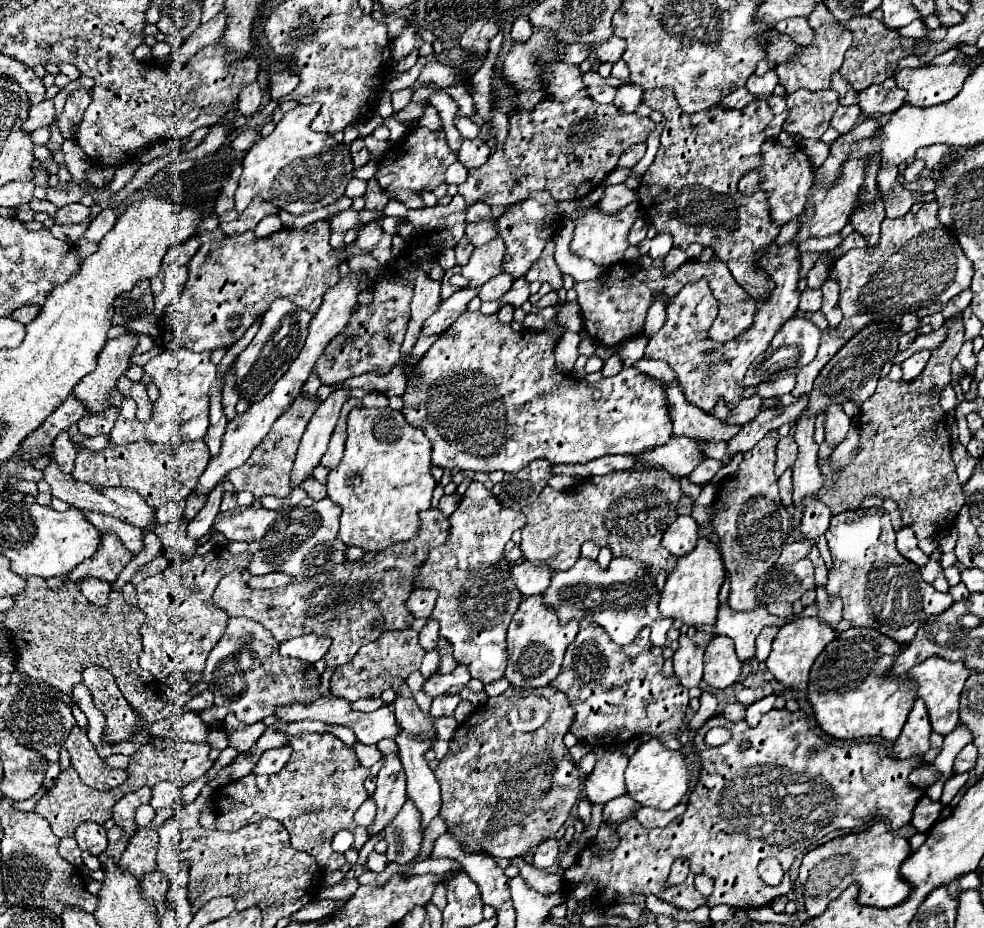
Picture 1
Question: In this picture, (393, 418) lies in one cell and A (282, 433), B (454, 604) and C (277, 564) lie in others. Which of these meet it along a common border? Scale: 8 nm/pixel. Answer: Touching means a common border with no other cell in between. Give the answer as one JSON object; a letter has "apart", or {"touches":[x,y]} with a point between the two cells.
{"A":"apart","B":"apart","C":{"touches":[338,520]}}

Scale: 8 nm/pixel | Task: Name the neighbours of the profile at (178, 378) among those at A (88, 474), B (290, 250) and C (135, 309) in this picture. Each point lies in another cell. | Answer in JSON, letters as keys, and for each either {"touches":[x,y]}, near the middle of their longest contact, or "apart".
{"A":{"touches":[155,442]},"B":{"touches":[187,349]},"C":"apart"}

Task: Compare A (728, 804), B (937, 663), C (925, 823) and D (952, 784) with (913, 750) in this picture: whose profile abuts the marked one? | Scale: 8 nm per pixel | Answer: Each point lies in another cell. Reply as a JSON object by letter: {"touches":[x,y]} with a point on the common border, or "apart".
{"A":{"touches":[905,758]},"B":{"touches":[927,712]},"C":"apart","D":"apart"}

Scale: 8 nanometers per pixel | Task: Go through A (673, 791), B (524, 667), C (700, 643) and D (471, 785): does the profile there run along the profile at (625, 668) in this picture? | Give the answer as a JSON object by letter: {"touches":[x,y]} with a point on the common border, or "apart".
{"A":{"touches":[658,737]},"B":{"touches":[565,651]},"C":{"touches":[680,682]},"D":{"touches":[567,700]}}

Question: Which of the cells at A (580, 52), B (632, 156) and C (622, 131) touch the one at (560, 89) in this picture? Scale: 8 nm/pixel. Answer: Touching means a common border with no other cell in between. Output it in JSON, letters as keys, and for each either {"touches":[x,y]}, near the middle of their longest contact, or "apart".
{"A":{"touches":[566,62]},"B":"apart","C":{"touches":[566,98]}}

